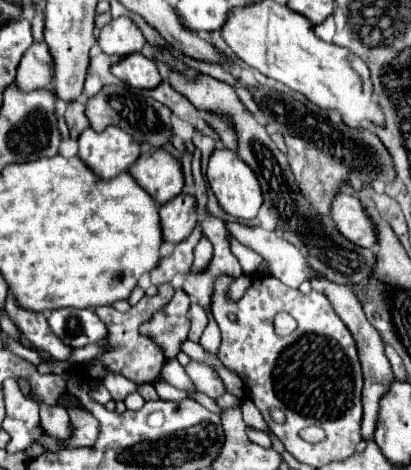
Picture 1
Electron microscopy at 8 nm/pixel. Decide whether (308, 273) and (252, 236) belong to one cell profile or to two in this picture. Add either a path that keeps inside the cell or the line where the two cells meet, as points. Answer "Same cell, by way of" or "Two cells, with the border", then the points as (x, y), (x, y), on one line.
Same cell, by way of (281, 252)

